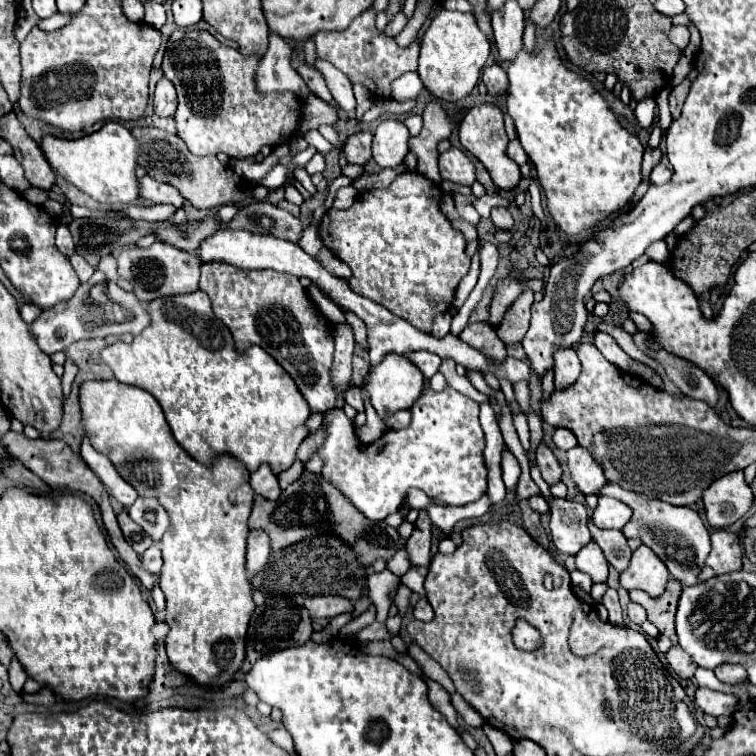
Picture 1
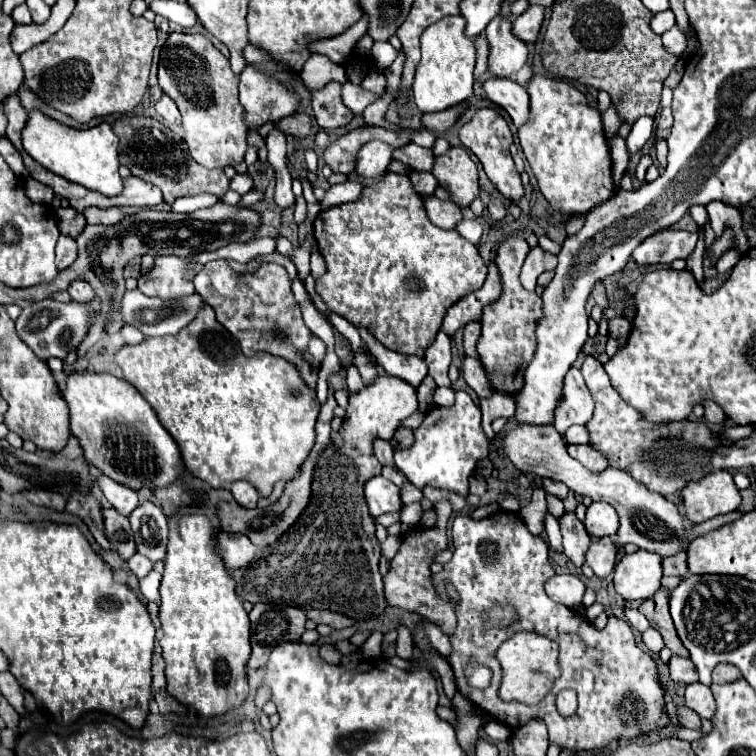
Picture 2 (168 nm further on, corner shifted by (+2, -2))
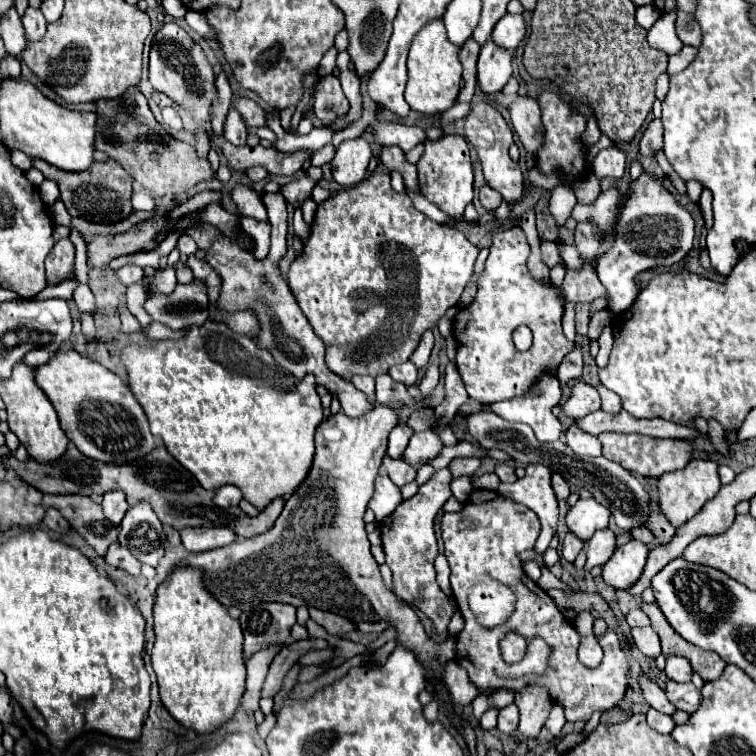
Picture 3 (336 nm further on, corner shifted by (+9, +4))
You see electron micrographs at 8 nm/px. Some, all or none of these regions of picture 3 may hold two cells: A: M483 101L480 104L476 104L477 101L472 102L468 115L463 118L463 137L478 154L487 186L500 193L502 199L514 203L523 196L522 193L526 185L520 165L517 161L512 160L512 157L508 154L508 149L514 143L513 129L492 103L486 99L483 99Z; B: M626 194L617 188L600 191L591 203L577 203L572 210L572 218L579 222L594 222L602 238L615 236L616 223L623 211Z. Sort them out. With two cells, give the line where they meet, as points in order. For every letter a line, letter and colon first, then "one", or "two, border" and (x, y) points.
A: one
B: one

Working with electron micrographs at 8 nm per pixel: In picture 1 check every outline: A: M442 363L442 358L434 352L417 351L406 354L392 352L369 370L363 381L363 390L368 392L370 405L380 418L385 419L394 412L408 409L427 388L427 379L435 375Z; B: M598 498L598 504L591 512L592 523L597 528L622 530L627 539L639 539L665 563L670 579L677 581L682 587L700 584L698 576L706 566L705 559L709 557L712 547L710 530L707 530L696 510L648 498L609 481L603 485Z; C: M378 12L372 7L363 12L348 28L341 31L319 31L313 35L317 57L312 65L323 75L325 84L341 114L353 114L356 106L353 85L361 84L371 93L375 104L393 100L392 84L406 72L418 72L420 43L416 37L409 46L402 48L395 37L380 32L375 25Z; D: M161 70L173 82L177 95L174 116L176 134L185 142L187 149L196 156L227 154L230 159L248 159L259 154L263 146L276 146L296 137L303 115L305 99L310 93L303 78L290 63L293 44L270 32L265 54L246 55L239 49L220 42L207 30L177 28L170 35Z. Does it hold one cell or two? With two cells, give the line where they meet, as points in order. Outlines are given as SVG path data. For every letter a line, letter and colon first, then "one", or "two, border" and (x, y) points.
A: two, border (403, 356), (416, 367), (426, 379)
B: two, border (600, 495), (616, 497), (632, 511), (630, 518), (622, 529)
C: two, border (317, 57), (326, 59), (340, 69), (352, 83)
D: two, border (262, 56), (257, 64), (255, 86), (263, 91), (290, 90), (304, 100)

